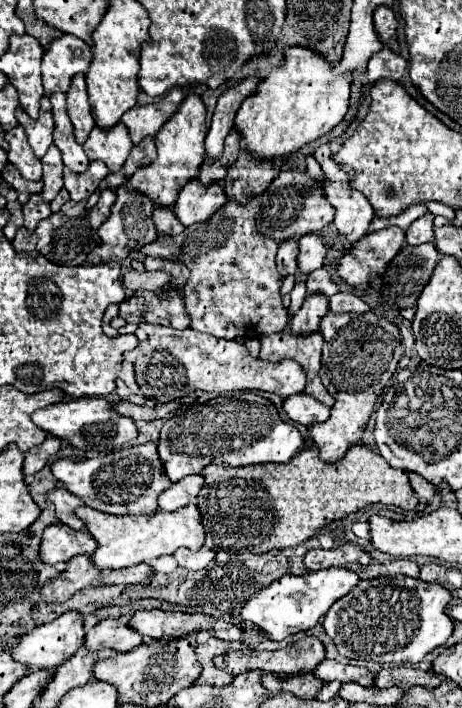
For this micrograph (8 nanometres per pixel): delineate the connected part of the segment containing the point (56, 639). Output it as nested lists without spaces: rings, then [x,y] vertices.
[[[64,612],[52,622],[46,622],[24,636],[20,636],[18,644],[12,646],[14,660],[30,666],[30,668],[46,668],[46,670],[56,670],[62,662],[74,656],[78,648],[84,646],[84,624],[82,624],[82,614],[80,612]]]

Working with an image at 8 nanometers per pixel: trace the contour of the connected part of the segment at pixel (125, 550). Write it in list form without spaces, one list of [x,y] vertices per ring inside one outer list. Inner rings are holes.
[[[188,504],[174,512],[154,512],[148,516],[112,516],[88,506],[80,506],[76,510],[76,516],[86,522],[88,532],[98,540],[98,550],[92,554],[92,558],[94,564],[102,570],[128,568],[142,562],[150,562],[164,554],[174,554],[182,546],[190,550],[200,550],[206,538],[202,516],[196,504]]]

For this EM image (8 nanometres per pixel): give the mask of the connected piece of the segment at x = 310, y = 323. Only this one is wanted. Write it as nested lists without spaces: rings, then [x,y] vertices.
[[[320,292],[308,294],[304,298],[302,308],[292,316],[290,330],[294,330],[296,334],[310,334],[320,326],[320,320],[326,312],[328,312],[328,298]]]

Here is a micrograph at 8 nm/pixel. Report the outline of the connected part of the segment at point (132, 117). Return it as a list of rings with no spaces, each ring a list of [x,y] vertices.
[[[174,86],[158,102],[130,108],[122,116],[122,122],[128,126],[132,142],[138,144],[144,136],[154,136],[162,128],[162,124],[178,110],[182,98],[184,98],[182,86]]]

